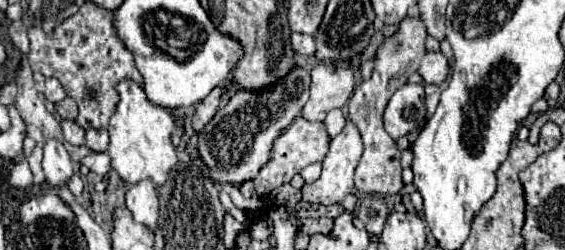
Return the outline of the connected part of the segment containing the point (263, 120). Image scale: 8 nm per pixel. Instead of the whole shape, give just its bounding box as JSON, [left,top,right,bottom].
[196,67,310,189]

